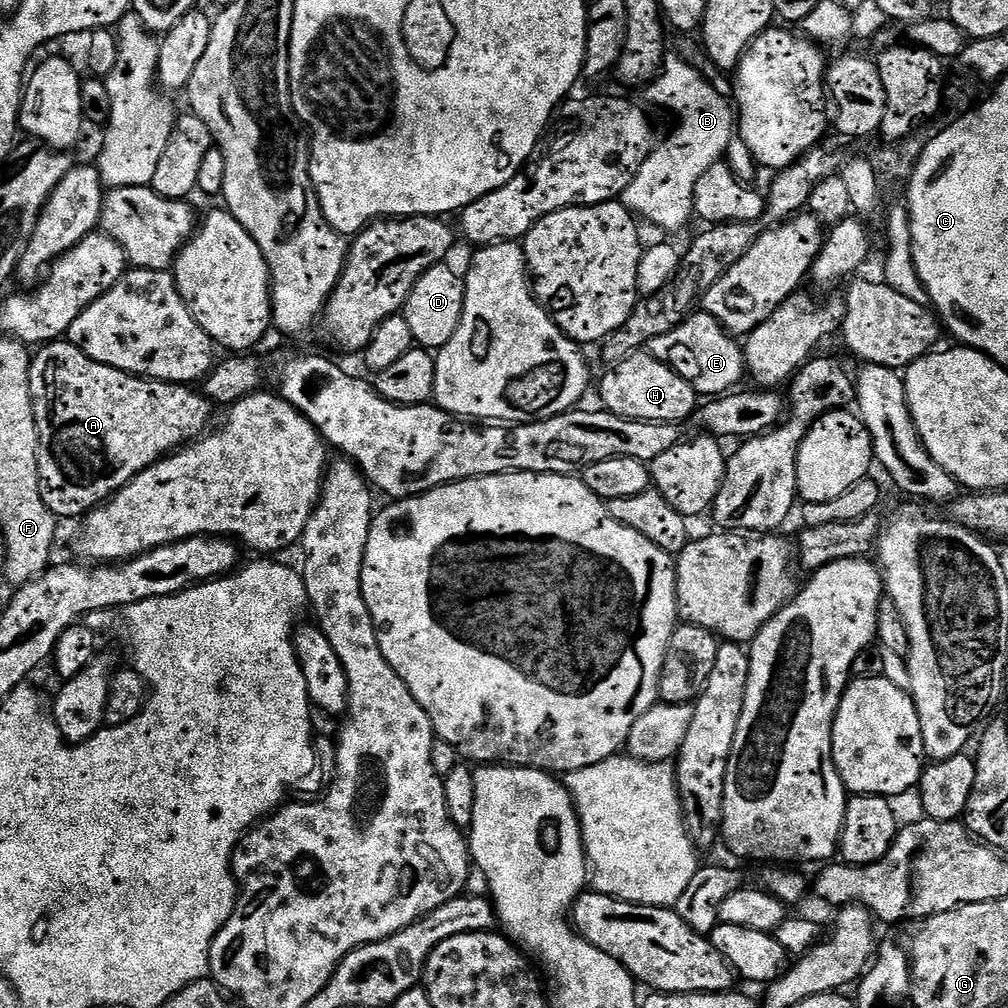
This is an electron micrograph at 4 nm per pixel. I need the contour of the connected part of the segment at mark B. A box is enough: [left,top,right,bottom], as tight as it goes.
[622,54,734,232]

